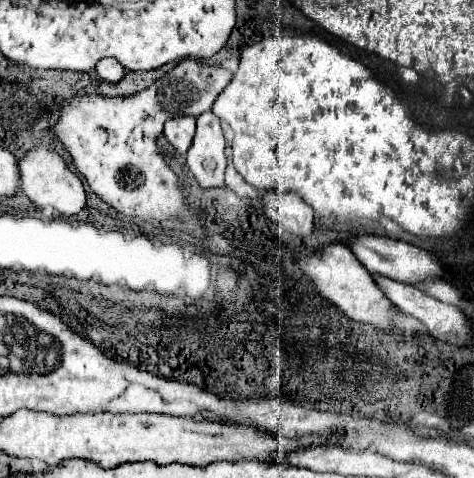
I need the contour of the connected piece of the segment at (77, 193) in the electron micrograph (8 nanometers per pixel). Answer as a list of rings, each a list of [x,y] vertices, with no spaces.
[[[47,147],[31,149],[23,159],[19,159],[21,169],[21,189],[31,199],[35,207],[53,207],[65,217],[79,215],[85,209],[85,189],[81,179],[69,171],[67,163]]]

